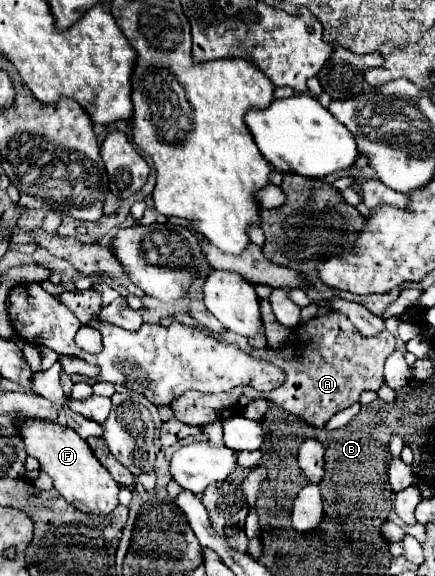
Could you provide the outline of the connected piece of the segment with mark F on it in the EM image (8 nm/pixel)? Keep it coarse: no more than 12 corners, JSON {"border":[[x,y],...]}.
{"border":[[18,416],[26,454],[80,512],[106,516],[120,486],[70,426]]}

